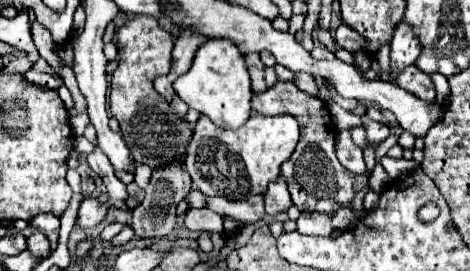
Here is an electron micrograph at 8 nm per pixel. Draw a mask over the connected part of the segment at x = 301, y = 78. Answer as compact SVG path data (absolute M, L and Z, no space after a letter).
M296 73L294 75L294 83L296 83L298 89L302 89L302 91L306 91L310 95L316 95L318 93L318 87L314 83L314 77L310 77L308 73Z

